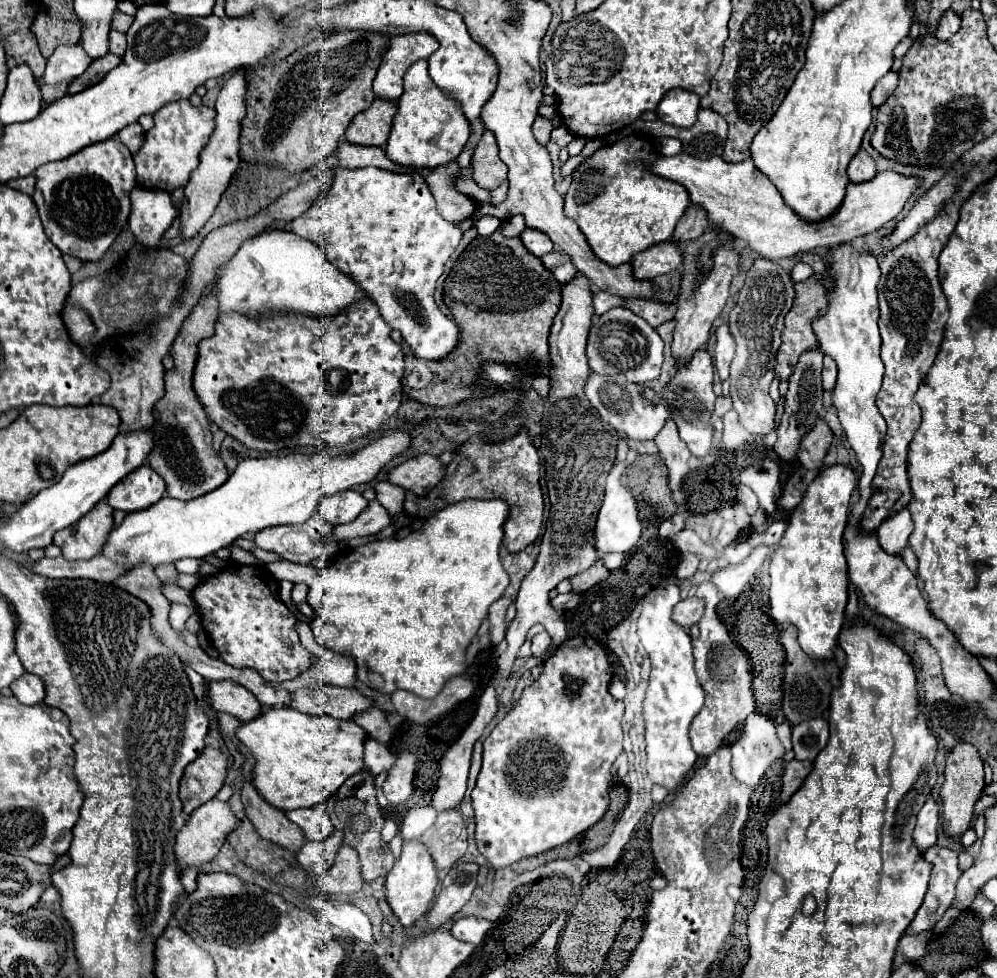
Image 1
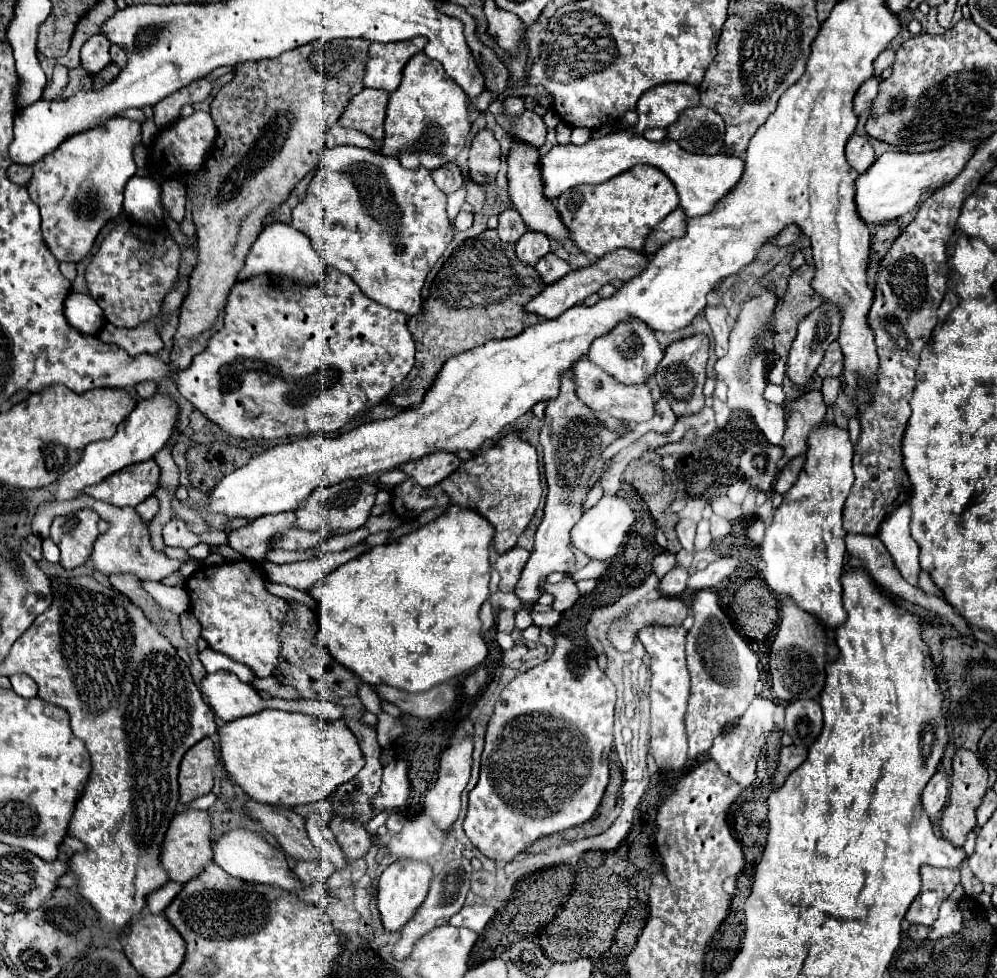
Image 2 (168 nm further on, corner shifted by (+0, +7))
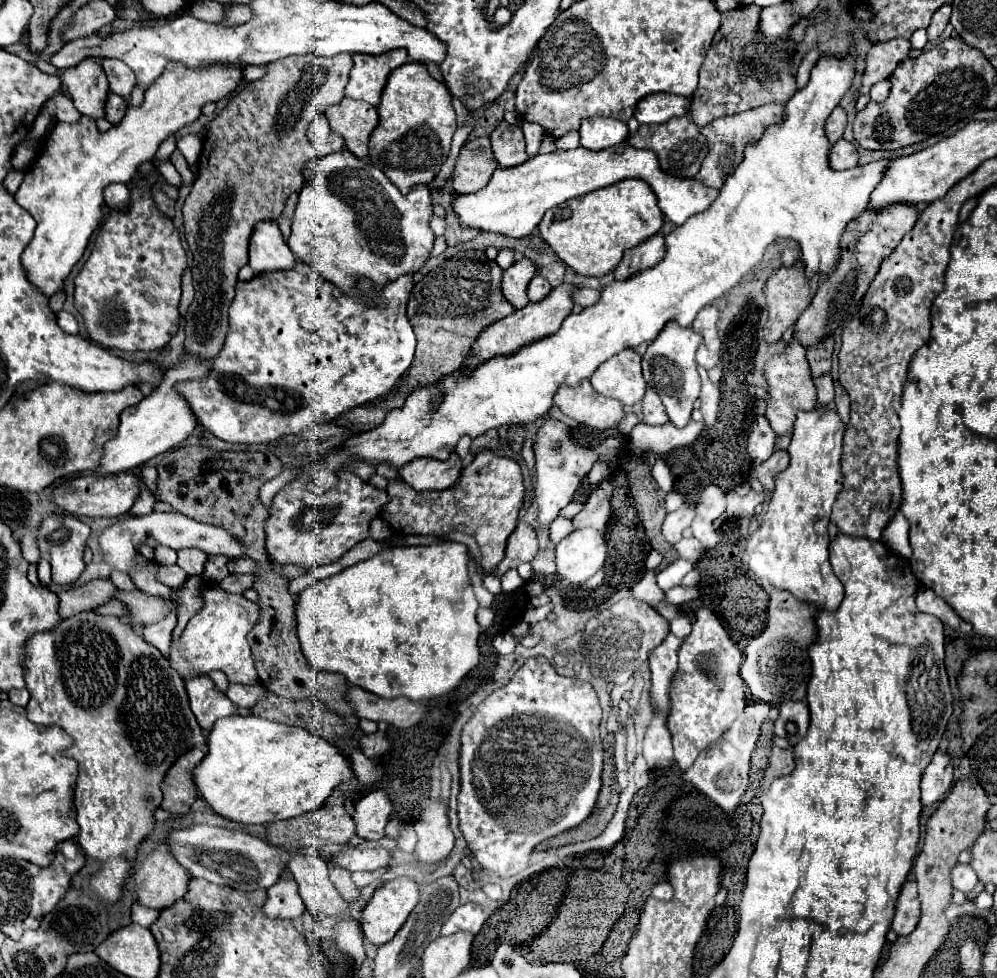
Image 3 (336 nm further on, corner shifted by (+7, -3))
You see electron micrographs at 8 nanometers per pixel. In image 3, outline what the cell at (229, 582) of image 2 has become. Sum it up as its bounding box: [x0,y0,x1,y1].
[170,583,260,685]

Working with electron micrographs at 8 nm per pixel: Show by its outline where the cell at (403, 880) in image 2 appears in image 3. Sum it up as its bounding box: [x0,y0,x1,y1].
[362,877,418,945]

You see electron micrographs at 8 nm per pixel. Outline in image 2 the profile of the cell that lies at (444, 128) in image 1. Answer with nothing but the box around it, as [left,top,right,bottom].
[381,53,469,171]

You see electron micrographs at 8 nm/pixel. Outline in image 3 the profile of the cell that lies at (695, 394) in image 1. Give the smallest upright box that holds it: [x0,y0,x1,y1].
[642,321,702,427]

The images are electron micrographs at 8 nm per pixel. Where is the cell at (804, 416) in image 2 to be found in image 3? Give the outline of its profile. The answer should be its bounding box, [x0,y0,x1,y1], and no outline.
[766,341,816,435]

